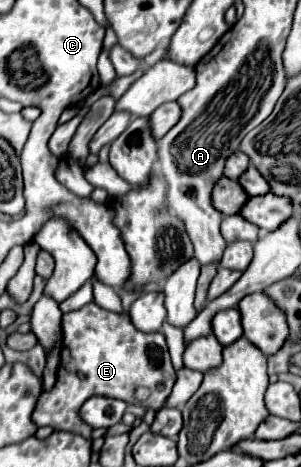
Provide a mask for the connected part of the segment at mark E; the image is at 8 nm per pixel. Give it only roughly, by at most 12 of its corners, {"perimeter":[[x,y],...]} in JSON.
{"perimeter":[[90,302],[62,316],[58,380],[36,426],[90,438],[90,396],[164,408],[176,372],[164,334]]}

